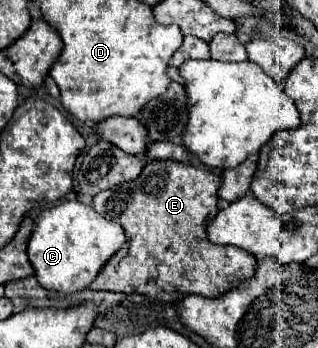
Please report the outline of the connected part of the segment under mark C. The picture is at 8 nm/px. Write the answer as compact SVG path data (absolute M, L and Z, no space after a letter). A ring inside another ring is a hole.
M70 200L60 202L54 208L42 210L36 228L28 242L28 260L34 268L34 276L46 290L58 290L74 294L88 288L104 264L126 242L126 234L120 224L108 222L94 208Z

